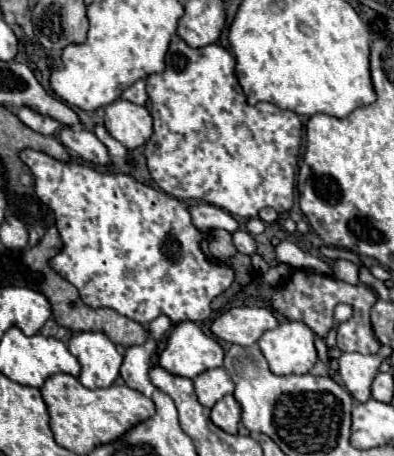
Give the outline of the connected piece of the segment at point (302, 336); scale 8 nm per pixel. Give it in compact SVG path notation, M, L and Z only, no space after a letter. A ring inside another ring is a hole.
M282 322L258 338L274 374L308 374L316 364L314 332L302 322Z

